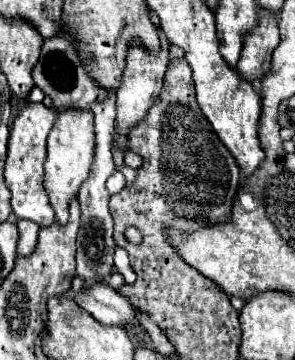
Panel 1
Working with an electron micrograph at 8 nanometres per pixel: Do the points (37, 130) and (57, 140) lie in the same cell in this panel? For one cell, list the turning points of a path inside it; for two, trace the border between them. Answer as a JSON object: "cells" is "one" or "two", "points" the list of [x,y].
{"cells":"two","points":[[48,194],[44,187],[43,166],[47,157],[47,138],[52,127],[54,127],[56,119],[58,119],[58,112]]}

